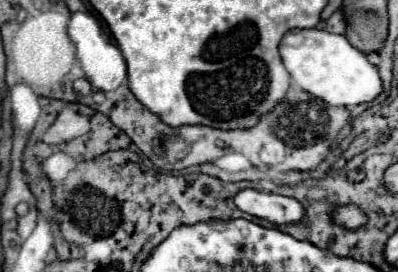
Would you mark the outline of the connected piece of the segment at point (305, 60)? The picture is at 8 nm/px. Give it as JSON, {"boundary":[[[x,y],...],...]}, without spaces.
{"boundary":[[[289,30],[279,44],[281,60],[291,74],[291,84],[329,102],[331,106],[355,106],[371,102],[381,94],[381,78],[377,68],[363,52],[353,48],[345,36],[327,30]]]}

